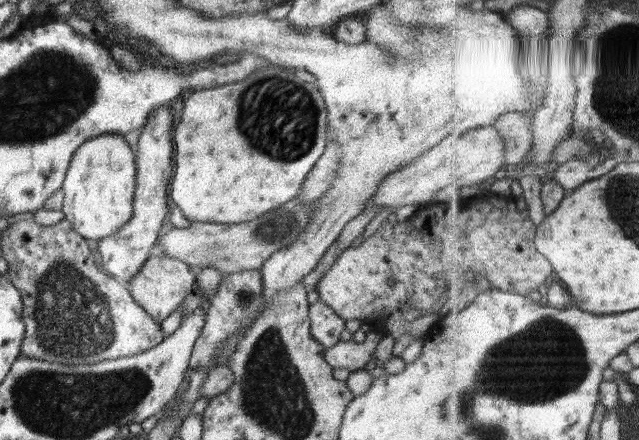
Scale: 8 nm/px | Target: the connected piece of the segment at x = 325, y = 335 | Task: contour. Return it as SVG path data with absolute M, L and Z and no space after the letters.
M323 301L313 303L308 309L312 337L325 349L335 346L346 328L346 320L336 315Z

